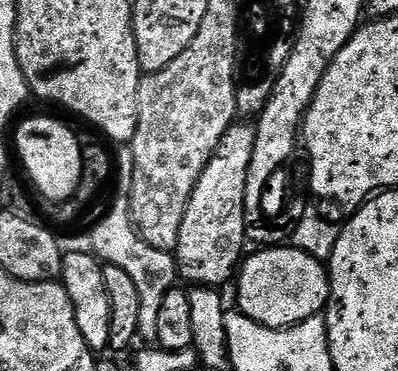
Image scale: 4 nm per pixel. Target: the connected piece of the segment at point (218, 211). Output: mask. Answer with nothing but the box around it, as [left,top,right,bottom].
[174,122,256,286]

